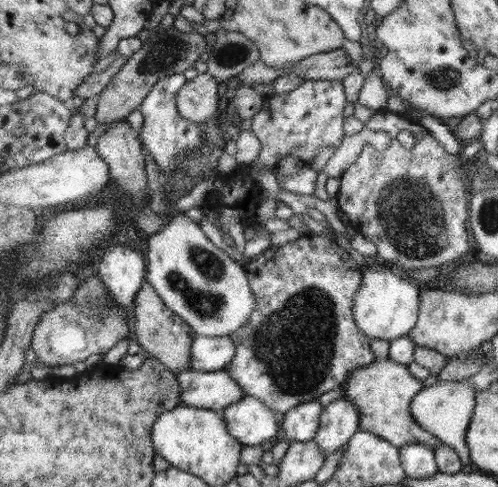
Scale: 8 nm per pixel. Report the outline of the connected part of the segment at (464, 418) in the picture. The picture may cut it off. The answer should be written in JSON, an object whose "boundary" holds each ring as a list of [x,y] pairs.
{"boundary":[[[467,380],[437,381],[432,386],[420,390],[410,404],[410,411],[412,411],[412,417],[416,423],[436,436],[441,442],[453,448],[464,464],[470,462],[465,437],[471,424],[476,392],[476,388],[472,387]]]}

